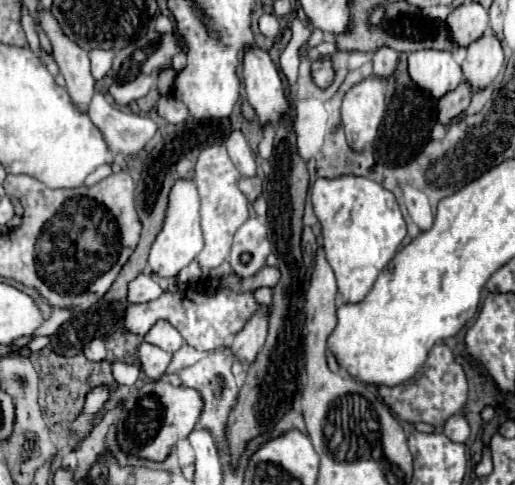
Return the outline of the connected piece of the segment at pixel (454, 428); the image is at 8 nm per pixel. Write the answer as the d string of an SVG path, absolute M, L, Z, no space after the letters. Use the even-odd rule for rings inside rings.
M462 413L452 415L446 423L444 423L444 433L454 441L454 443L464 443L470 435L470 425L466 421L466 417Z

